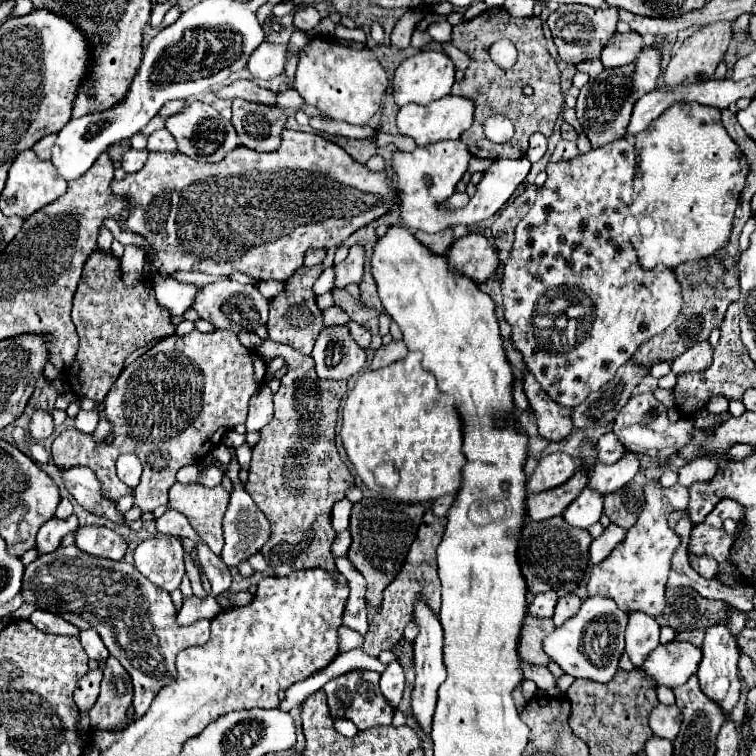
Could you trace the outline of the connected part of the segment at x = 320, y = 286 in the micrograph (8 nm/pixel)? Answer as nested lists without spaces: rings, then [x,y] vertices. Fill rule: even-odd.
[[[327,266],[325,270],[323,270],[323,274],[317,278],[317,282],[315,282],[315,286],[313,286],[313,292],[319,296],[319,294],[325,294],[325,292],[329,292],[331,288],[333,288],[333,284],[335,284],[335,266]]]

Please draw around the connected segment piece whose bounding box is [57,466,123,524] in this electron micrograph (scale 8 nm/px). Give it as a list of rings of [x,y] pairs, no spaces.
[[[73,466],[73,468],[57,468],[61,474],[61,480],[69,494],[89,512],[105,516],[117,524],[123,522],[123,516],[115,510],[115,502],[109,498],[103,498],[99,494],[99,482],[91,468],[85,466]]]

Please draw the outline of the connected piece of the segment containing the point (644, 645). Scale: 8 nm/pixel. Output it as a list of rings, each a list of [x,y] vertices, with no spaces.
[[[631,612],[629,624],[625,632],[625,652],[629,654],[631,662],[635,666],[641,666],[647,658],[647,654],[659,646],[659,624],[653,616]]]

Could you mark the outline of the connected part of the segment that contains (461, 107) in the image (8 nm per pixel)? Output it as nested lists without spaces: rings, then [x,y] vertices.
[[[447,94],[427,106],[407,104],[397,114],[399,132],[413,136],[417,146],[427,146],[433,142],[459,138],[465,130],[469,130],[473,126],[473,120],[475,120],[475,102],[471,98],[461,98],[461,96],[453,96],[453,94]]]

